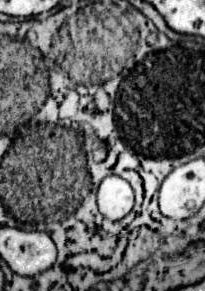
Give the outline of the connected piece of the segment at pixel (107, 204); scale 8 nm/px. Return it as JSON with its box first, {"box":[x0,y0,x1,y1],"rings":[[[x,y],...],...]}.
{"box":[98,176,134,220],"rings":[[[106,176],[98,188],[98,210],[108,220],[120,220],[134,208],[132,186],[120,176]]]}

